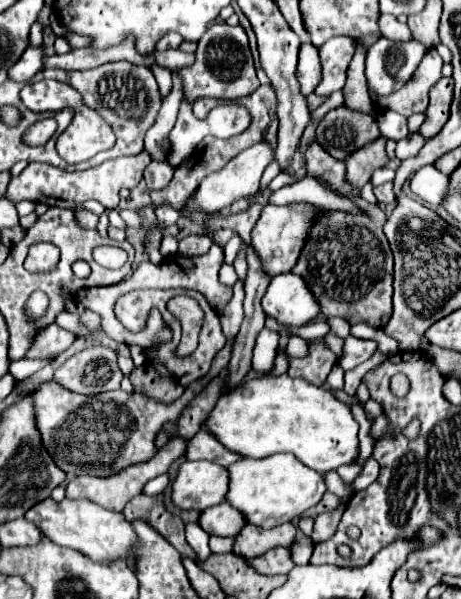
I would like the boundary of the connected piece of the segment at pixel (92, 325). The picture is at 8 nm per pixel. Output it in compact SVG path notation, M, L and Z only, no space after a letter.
M85 309L84 313L80 316L80 320L89 331L95 331L101 326L100 316L89 309Z

